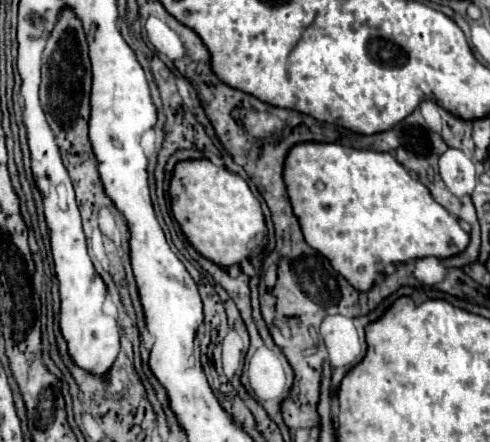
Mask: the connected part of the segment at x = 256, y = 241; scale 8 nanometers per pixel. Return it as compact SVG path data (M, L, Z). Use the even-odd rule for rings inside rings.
M209 159L179 161L169 181L171 211L187 241L209 261L229 267L247 259L267 243L263 211L249 185L225 167L215 167Z

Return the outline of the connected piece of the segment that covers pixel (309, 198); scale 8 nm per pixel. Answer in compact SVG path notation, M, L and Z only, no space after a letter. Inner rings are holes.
M305 141L305 143L297 143L289 149L287 157L285 157L285 163L283 163L283 181L287 185L287 193L289 193L289 201L293 205L293 213L295 217L299 219L299 225L301 225L301 231L303 231L303 237L305 241L317 249L319 253L323 253L333 269L337 273L341 273L355 289L359 291L367 291L371 289L371 285L383 277L383 269L391 263L403 263L403 261L409 261L409 259L421 259L421 257L451 257L451 255L457 255L461 253L467 245L469 245L469 235L459 227L457 219L451 217L429 193L429 189L417 181L415 177L411 177L411 173L395 159L391 157L389 153L379 153L379 151L363 151L363 149L353 149L353 147L345 147L345 145L339 145L339 143L317 143L317 141ZM375 263L381 263L381 269L375 269Z

